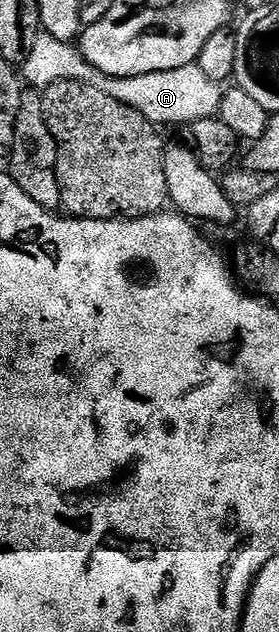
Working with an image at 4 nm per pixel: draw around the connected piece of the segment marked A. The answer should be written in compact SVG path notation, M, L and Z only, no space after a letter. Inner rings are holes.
M40 30L37 42L33 45L33 53L29 53L25 70L27 70L27 75L25 71L26 82L32 88L42 89L50 83L56 83L62 79L77 81L78 83L88 83L97 89L101 89L101 93L109 93L109 97L114 97L115 100L129 105L129 109L137 109L150 123L156 125L164 125L163 123L184 123L184 125L190 125L196 123L199 119L210 119L218 112L224 93L224 88L220 84L209 81L209 77L205 77L205 73L201 73L201 69L195 63L190 63L181 69L173 69L172 71L145 73L141 77L113 77L112 75L106 75L85 61L78 46L57 41L57 37L53 37L48 31L44 30Z

